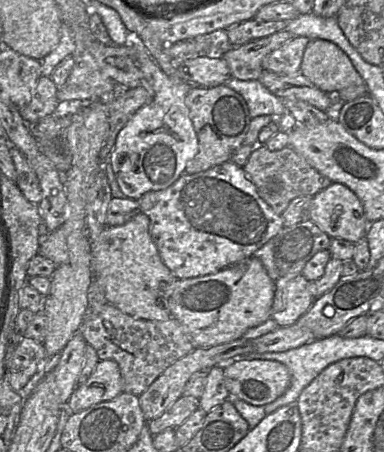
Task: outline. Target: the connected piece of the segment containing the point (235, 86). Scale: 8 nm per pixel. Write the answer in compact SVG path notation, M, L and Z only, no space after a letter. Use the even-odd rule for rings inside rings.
M231 77L225 85L244 98L251 118L261 115L277 118L287 111L282 99L271 93L258 80L239 80Z

